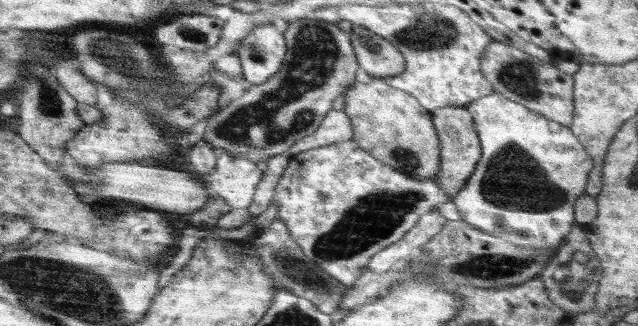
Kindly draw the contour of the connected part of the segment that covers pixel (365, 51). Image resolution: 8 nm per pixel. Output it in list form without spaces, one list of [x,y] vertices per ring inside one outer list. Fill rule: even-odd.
[[[353,25],[349,33],[359,67],[375,77],[391,77],[405,70],[405,57],[395,45],[367,28]]]

